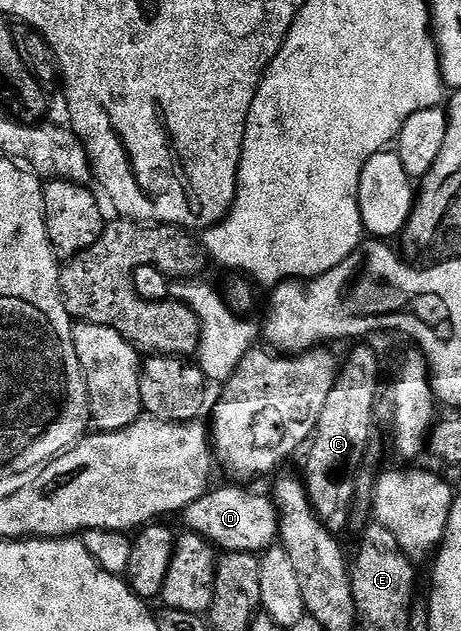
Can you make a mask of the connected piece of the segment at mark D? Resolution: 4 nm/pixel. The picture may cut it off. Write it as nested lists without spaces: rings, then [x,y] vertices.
[[[242,485],[218,487],[196,497],[180,513],[180,519],[187,532],[199,535],[210,542],[211,547],[225,553],[248,553],[258,555],[275,546],[278,539],[278,508],[269,494],[257,495]]]

